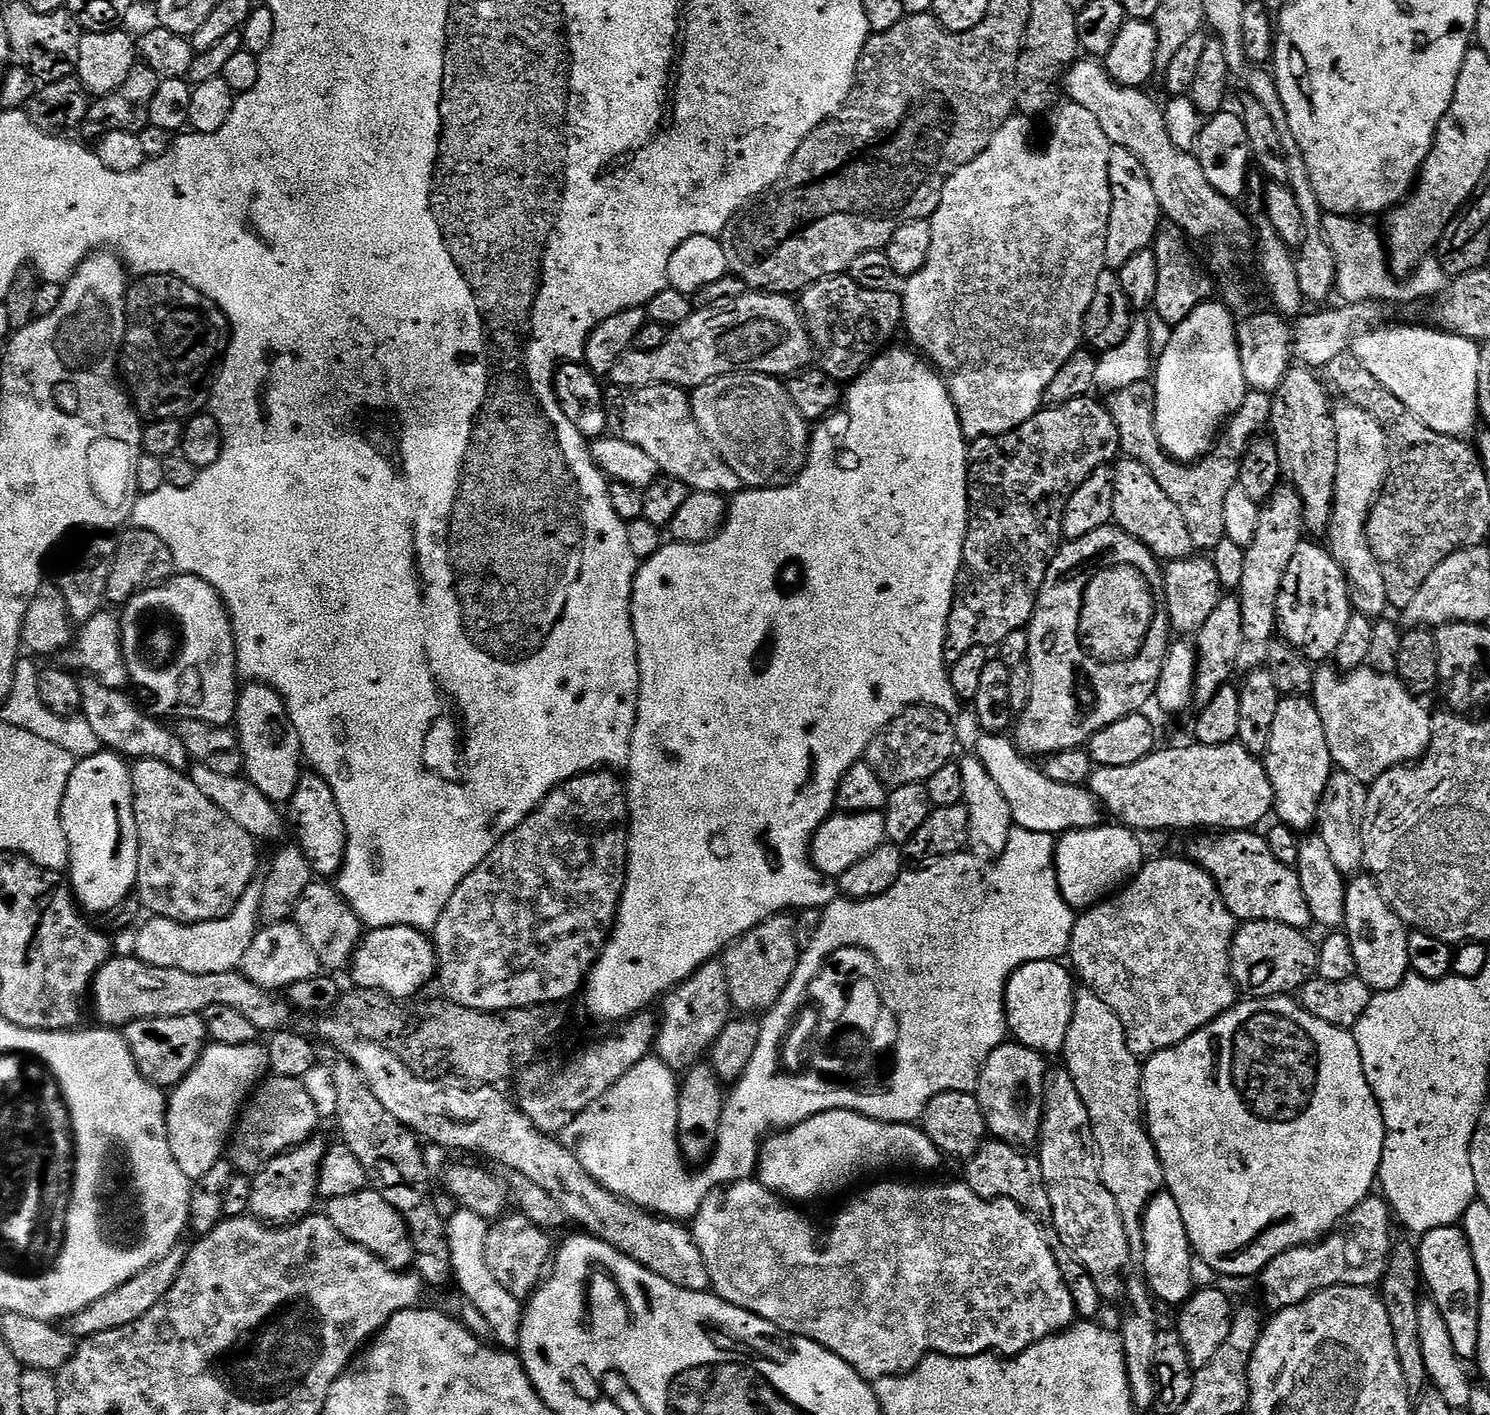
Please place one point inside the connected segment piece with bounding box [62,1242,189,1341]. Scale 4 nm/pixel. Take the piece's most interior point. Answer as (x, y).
(137, 1296)

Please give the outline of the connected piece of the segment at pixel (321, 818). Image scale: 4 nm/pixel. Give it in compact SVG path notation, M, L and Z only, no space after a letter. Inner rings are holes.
M315 770L305 771L301 775L295 794L287 805L286 812L291 823L292 820L296 823L297 838L295 839L306 854L313 873L320 878L339 877L346 858L348 831L346 822L342 818L342 810L338 810L334 790L330 790L326 778L322 778Z

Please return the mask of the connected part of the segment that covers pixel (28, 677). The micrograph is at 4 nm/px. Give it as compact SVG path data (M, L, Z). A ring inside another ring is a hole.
M24 658L16 666L16 682L8 695L8 703L3 705L3 723L7 726L18 726L18 730L30 730L30 734L38 734L38 738L46 738L46 742L54 742L54 746L62 746L63 752L68 752L74 758L93 756L102 750L98 734L82 718L59 716L54 710L46 710L46 702L38 694L38 678L40 672L36 668L37 661Z

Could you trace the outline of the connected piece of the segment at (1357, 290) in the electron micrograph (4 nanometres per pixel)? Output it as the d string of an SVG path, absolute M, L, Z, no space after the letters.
M1325 213L1323 230L1325 240L1331 246L1335 260L1335 291L1343 297L1345 303L1365 304L1410 304L1416 300L1424 300L1443 295L1446 290L1446 277L1434 256L1425 257L1411 276L1405 280L1392 275L1388 265L1387 249L1383 237L1368 224L1357 217Z

